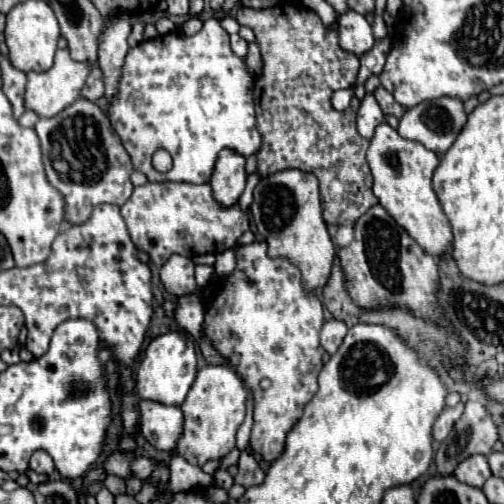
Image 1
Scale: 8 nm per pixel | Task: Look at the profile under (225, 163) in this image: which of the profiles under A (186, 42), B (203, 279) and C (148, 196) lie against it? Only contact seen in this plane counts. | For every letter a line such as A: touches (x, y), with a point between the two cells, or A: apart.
A: touches (217, 158)
B: apart
C: touches (216, 199)

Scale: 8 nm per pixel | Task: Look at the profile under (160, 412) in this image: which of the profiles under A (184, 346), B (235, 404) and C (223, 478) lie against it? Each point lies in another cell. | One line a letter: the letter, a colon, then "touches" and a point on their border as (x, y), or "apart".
A: touches (160, 402)
B: touches (181, 428)
C: apart

